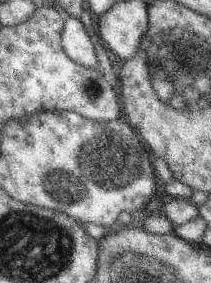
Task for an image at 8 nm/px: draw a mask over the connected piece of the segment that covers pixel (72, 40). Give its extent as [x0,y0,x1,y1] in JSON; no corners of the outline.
[61,17,97,68]

